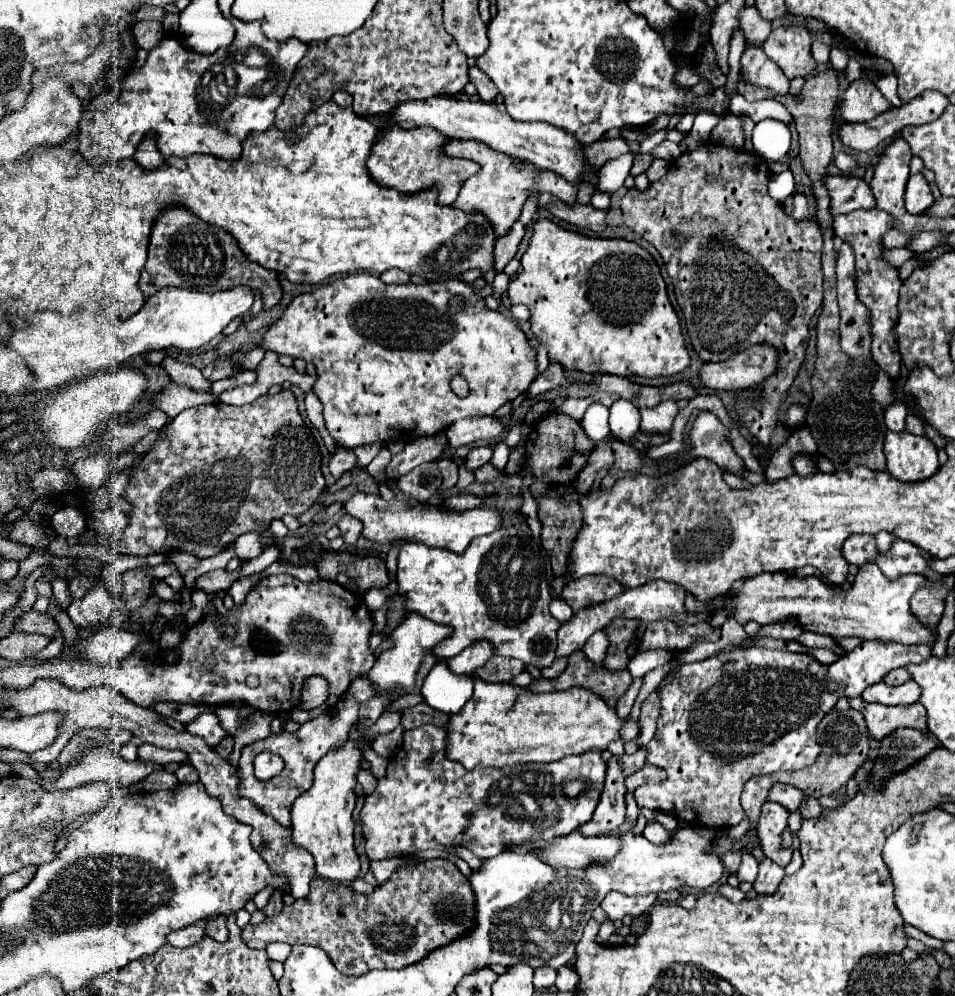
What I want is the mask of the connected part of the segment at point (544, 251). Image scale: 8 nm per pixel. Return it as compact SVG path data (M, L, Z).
M538 219L530 245L520 261L522 273L510 281L508 297L512 303L522 303L530 309L532 333L548 345L550 361L564 365L568 371L612 373L620 377L676 375L688 367L690 357L678 315L666 293L666 283L652 255L640 245L624 239L584 237L562 229L550 219Z

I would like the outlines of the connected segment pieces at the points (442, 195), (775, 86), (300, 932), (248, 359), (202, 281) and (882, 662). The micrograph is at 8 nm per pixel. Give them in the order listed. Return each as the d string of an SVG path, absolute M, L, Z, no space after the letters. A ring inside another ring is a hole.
M388 127L384 135L374 143L372 153L368 157L368 173L374 175L374 181L396 189L398 193L418 193L430 187L438 189L438 203L440 205L452 205L458 197L458 189L462 183L472 177L480 167L474 161L468 159L454 159L442 153L442 145L450 139L442 133L434 131L432 127L418 127L404 131L400 127Z
M748 47L742 55L742 73L740 79L776 93L788 93L790 81L780 71L780 67L764 55L762 47Z
M430 859L416 867L400 867L370 895L360 895L342 883L314 877L310 893L304 899L284 905L278 915L266 917L260 925L244 927L242 939L250 949L266 949L274 941L322 947L338 971L344 975L364 975L372 969L402 969L414 965L432 953L432 949L448 945L452 939L460 939L460 935L468 935L472 925L476 925L476 901L468 879L448 859Z
M256 346L252 351L246 351L246 353L242 353L242 367L244 369L256 369L258 367L258 363L262 361L265 350L261 346Z
M168 207L168 211L164 211L164 215L160 215L160 219L152 225L148 261L138 281L144 297L154 295L164 287L182 287L190 291L214 293L238 285L260 291L264 309L272 309L282 297L282 289L274 271L248 261L240 251L236 239L228 235L228 231L196 219L196 215L192 215L186 207Z
M862 641L832 665L820 665L812 655L790 653L786 649L746 647L716 653L704 661L680 665L658 685L660 717L656 735L646 745L648 762L666 768L667 779L658 785L642 785L634 791L638 807L672 813L682 823L710 829L734 827L744 819L740 793L748 779L780 769L798 771L816 763L822 747L816 727L842 697L858 697L868 685L882 681L892 669L920 663L932 655L932 643L906 646Z

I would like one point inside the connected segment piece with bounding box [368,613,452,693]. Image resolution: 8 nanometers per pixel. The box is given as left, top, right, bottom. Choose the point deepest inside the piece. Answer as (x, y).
(396, 669)

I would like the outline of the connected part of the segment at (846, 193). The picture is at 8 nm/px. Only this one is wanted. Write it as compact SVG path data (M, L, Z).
M828 175L824 177L824 187L828 189L832 215L876 207L874 195L864 179L848 175Z

